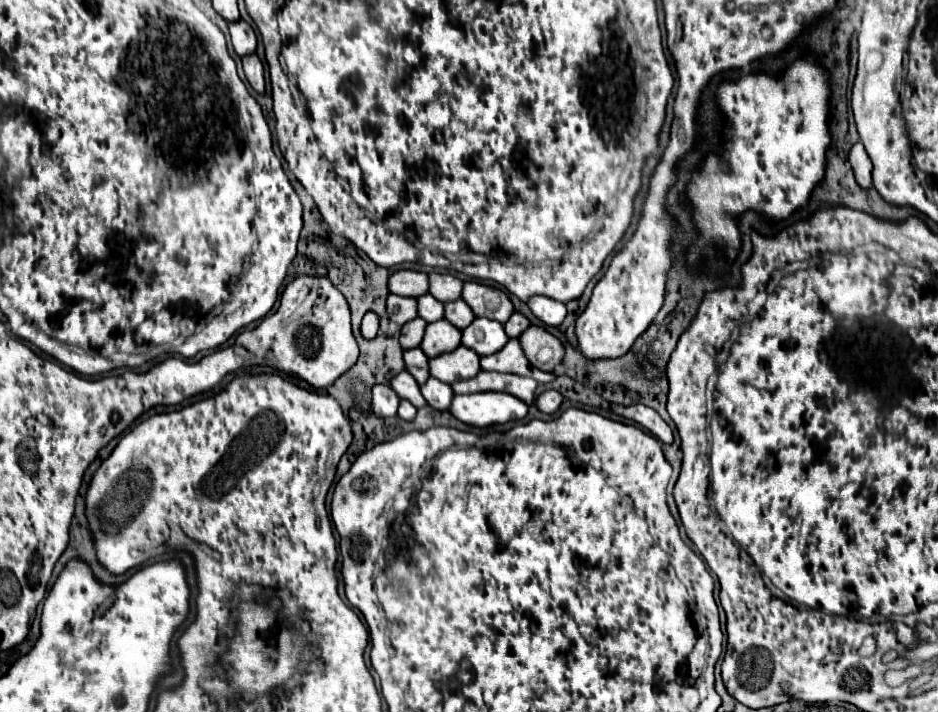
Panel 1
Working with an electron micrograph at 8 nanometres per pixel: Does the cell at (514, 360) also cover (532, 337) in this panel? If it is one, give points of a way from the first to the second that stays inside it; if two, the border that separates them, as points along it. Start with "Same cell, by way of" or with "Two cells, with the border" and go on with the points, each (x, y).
Two cells, with the border (518, 339), (524, 355), (529, 360), (529, 364), (543, 372), (549, 372)

